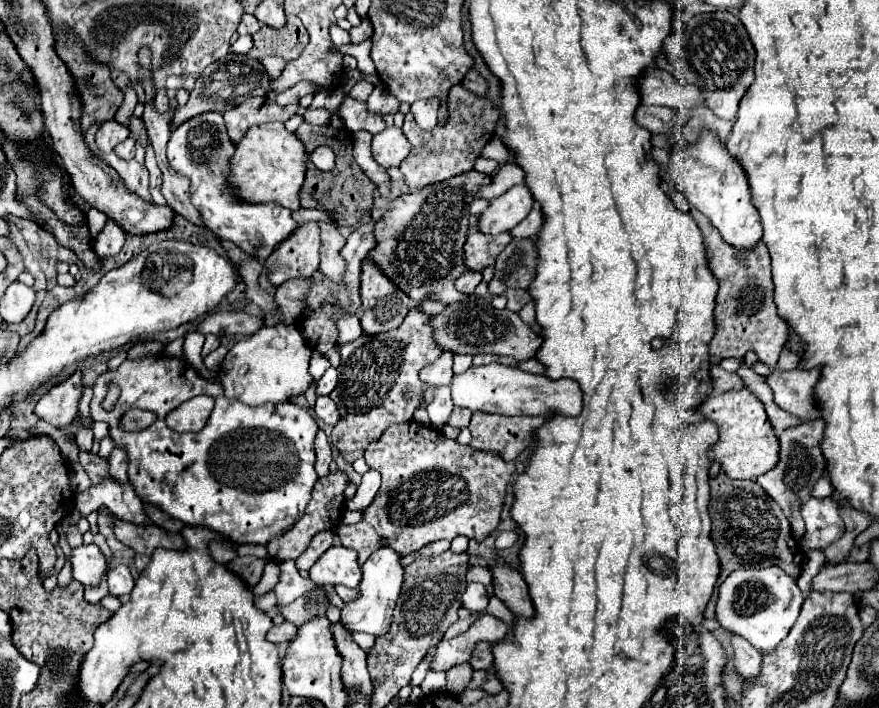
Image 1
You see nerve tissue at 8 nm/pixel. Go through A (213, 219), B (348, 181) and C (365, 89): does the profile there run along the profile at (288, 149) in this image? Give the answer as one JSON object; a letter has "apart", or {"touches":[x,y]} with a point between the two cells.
{"A":{"touches":[245,199]},"B":{"touches":[302,184]},"C":"apart"}

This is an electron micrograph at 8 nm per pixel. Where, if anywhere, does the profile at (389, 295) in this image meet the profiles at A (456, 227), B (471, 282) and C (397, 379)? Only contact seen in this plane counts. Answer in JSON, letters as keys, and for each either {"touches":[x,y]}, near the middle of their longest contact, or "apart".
{"A":{"touches":[390,278]},"B":"apart","C":{"touches":[392,328]}}

